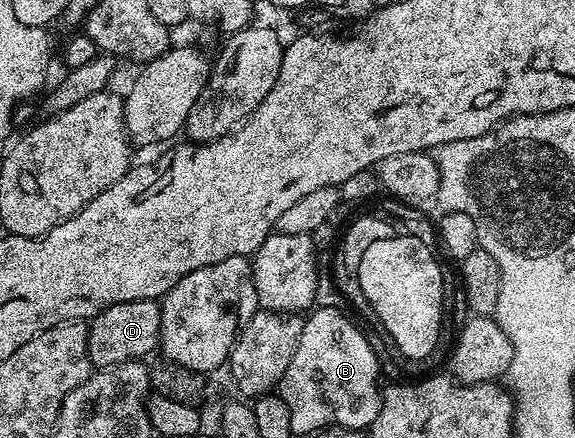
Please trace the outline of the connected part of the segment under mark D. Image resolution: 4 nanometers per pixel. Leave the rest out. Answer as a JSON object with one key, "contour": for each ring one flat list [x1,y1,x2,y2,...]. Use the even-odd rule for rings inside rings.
{"contour":[[147,298,146,300,130,300,122,304,114,304,106,308,97,318,88,322,88,359,93,367,103,368,117,366,123,362,147,359,147,354,160,345,160,302]]}

